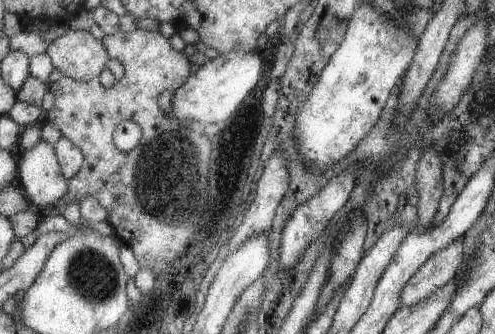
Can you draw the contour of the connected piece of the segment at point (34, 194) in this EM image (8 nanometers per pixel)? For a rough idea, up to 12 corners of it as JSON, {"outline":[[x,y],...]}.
{"outline":[[45,140],[18,165],[27,200],[50,212],[67,195],[55,148]]}

